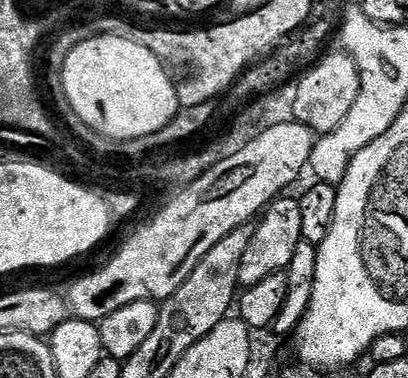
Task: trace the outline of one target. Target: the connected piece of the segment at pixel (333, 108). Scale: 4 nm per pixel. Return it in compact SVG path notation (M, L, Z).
M346 52L339 54L324 53L323 57L298 79L294 87L295 99L291 102L290 117L303 126L322 136L333 132L349 116L349 108L357 104L359 95L359 69L351 55Z

